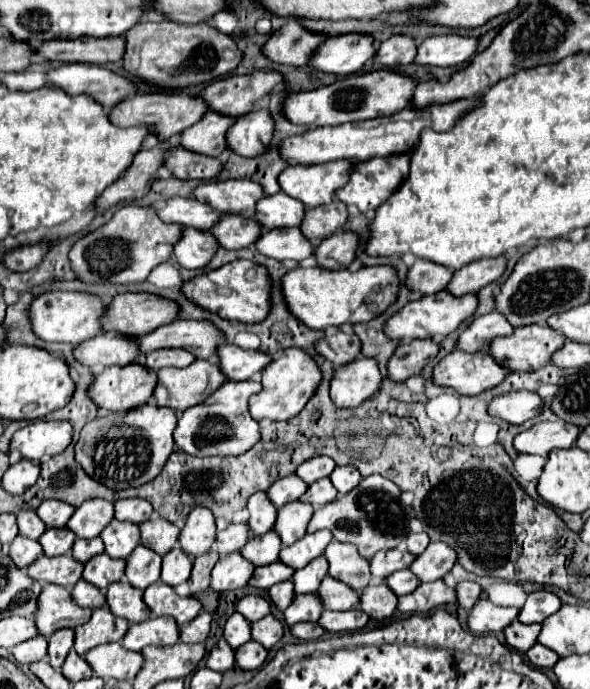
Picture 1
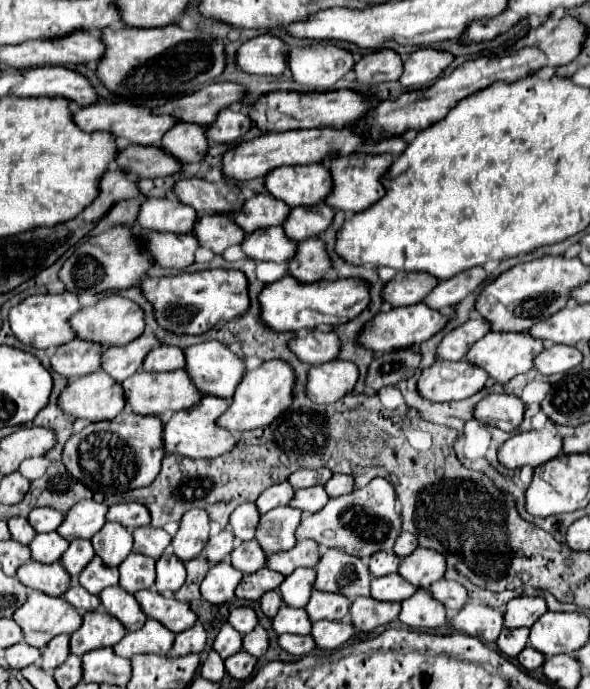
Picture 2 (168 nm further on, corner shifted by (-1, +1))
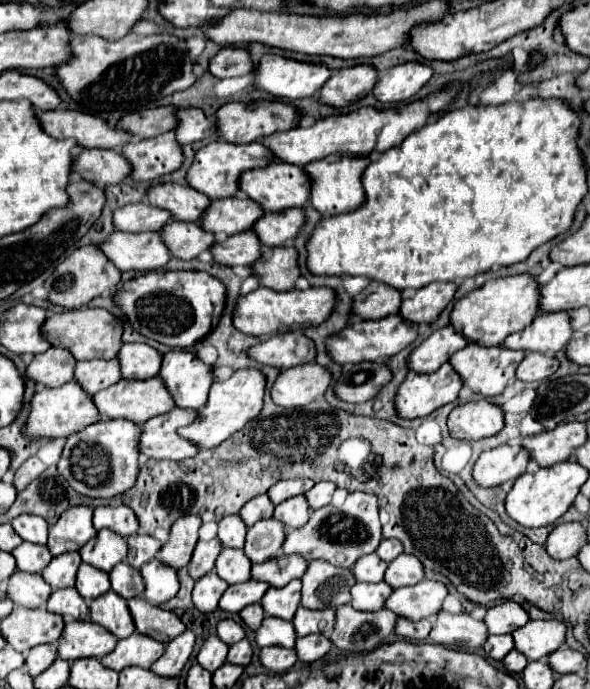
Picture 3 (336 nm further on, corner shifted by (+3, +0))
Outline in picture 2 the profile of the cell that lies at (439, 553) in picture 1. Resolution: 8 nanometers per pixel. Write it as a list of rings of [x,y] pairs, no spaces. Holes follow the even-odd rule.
[[[415,548],[411,556],[403,558],[399,564],[399,576],[411,582],[415,588],[427,588],[445,574],[445,558],[437,550]]]

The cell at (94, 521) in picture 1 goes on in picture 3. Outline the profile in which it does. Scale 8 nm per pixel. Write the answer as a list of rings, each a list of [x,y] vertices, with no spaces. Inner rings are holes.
[[[77,505],[61,513],[59,521],[49,529],[47,547],[51,555],[61,555],[65,551],[79,551],[97,529],[91,523],[93,509],[87,505]]]

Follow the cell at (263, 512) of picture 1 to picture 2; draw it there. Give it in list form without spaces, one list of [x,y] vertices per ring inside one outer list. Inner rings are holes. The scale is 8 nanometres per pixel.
[[[251,502],[237,506],[233,510],[233,514],[229,516],[229,524],[233,528],[233,536],[237,540],[241,540],[241,542],[247,542],[247,540],[255,538],[257,522],[259,522],[259,512],[257,512],[255,504],[251,504]]]

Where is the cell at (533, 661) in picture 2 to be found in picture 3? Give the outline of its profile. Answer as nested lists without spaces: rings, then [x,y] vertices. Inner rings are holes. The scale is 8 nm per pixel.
[[[513,649],[509,655],[505,655],[503,663],[505,663],[505,669],[509,673],[521,673],[525,669],[525,665],[527,665],[527,659],[525,659],[523,653],[519,653],[519,651]]]

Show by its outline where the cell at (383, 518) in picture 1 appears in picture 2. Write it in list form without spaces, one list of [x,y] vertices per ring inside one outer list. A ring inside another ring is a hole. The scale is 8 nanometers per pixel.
[[[375,478],[351,494],[329,500],[323,510],[305,516],[297,528],[297,542],[315,540],[319,546],[339,548],[357,558],[369,558],[379,550],[391,552],[399,532],[401,514],[395,508],[395,490],[387,480]]]

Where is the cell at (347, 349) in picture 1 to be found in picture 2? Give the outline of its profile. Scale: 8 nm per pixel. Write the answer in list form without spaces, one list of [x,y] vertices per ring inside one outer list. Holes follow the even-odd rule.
[[[305,330],[299,332],[291,342],[289,350],[307,364],[323,364],[335,360],[339,354],[339,338],[333,330]]]

